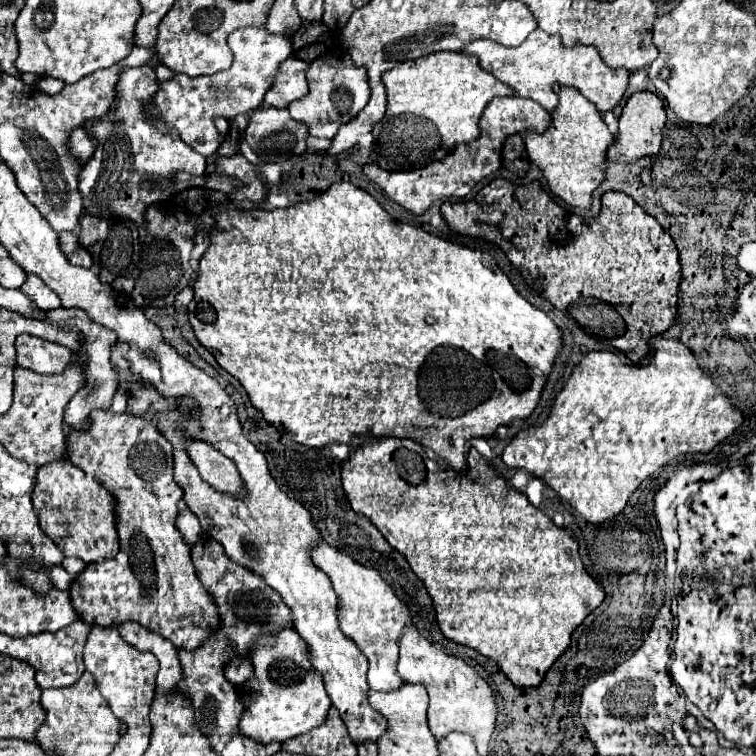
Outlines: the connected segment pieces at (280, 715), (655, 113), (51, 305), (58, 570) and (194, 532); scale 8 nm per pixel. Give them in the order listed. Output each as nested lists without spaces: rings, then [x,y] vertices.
[[[283,629],[273,637],[257,639],[251,661],[255,673],[249,679],[249,705],[239,721],[243,735],[263,745],[273,741],[283,743],[285,739],[307,733],[325,721],[331,699],[323,687],[321,675],[309,663],[307,645],[297,631]]]
[[[651,91],[633,93],[627,99],[627,103],[621,111],[621,117],[617,121],[617,137],[607,149],[607,161],[635,163],[641,157],[655,155],[661,147],[661,129],[663,129],[665,121],[667,121],[667,115],[665,115],[663,101],[655,93],[651,93]]]
[[[27,275],[27,281],[25,281],[25,285],[21,285],[21,291],[41,311],[51,311],[51,309],[57,309],[59,307],[57,295],[45,283],[41,283],[41,279],[37,279],[35,275]]]
[[[55,567],[55,569],[51,571],[51,579],[53,579],[53,585],[55,585],[57,589],[69,589],[69,585],[71,585],[71,581],[73,581],[73,577],[71,577],[63,567]]]
[[[183,507],[183,509],[179,511],[179,515],[177,515],[177,519],[175,519],[175,527],[177,527],[177,531],[181,533],[181,537],[183,537],[189,545],[197,543],[197,539],[201,537],[199,521],[197,521],[197,517],[195,517],[187,507]]]

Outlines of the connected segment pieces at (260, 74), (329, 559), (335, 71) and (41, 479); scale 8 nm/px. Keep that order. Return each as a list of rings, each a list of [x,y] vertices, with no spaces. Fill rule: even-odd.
[[[247,27],[237,29],[229,35],[233,43],[233,65],[229,71],[217,75],[199,75],[189,77],[177,73],[169,81],[159,83],[159,91],[153,97],[153,113],[157,115],[157,127],[169,129],[175,127],[181,139],[191,145],[197,153],[209,157],[219,147],[219,135],[213,125],[213,117],[233,119],[241,113],[257,109],[263,101],[265,91],[273,85],[279,65],[291,55],[291,43],[283,35],[273,35],[265,27]]]
[[[317,541],[311,547],[309,557],[331,579],[331,585],[339,599],[337,619],[341,631],[355,641],[355,645],[371,663],[367,671],[369,687],[375,691],[395,691],[397,687],[401,687],[403,679],[397,675],[397,659],[399,659],[397,641],[403,633],[403,625],[409,621],[407,605],[403,605],[395,597],[393,589],[383,581],[383,577],[375,569],[355,563],[351,557],[331,547],[327,541],[321,543]]]
[[[323,53],[315,61],[309,63],[307,71],[309,93],[297,101],[293,101],[287,109],[291,117],[309,127],[309,135],[333,139],[337,129],[353,119],[371,99],[371,87],[365,67],[357,67],[351,57],[345,53]]]
[[[53,461],[43,465],[37,471],[33,505],[37,509],[39,527],[53,539],[53,543],[67,557],[77,557],[85,563],[97,559],[113,559],[119,551],[115,515],[113,515],[113,497],[89,479],[83,471],[77,471],[69,461]],[[53,479],[77,479],[77,481],[53,481]]]

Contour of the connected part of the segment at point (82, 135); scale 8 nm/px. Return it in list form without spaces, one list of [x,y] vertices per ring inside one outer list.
[[[79,127],[79,129],[71,131],[69,141],[67,141],[67,149],[79,163],[85,163],[95,151],[95,141],[91,139],[91,135],[85,129]]]

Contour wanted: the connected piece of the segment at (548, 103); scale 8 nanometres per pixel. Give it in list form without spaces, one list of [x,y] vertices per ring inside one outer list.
[[[535,29],[519,47],[505,47],[505,45],[493,43],[489,39],[477,39],[475,43],[469,43],[463,49],[463,53],[477,55],[479,65],[485,71],[489,71],[499,81],[503,81],[513,91],[517,91],[515,95],[529,97],[547,111],[551,111],[557,105],[557,95],[551,89],[553,83],[579,89],[581,95],[587,97],[591,103],[595,103],[595,107],[601,113],[611,111],[627,89],[629,71],[625,67],[611,69],[609,65],[603,63],[603,59],[599,57],[599,51],[595,47],[581,45],[581,43],[575,43],[573,47],[565,47],[561,43],[561,39],[557,39],[557,35],[551,37],[541,29]]]

